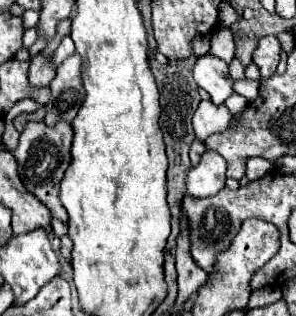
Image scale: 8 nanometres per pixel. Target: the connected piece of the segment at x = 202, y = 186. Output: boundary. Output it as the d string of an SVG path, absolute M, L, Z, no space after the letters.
M205 151L199 165L187 173L187 195L195 199L211 197L225 187L225 159L215 151Z

